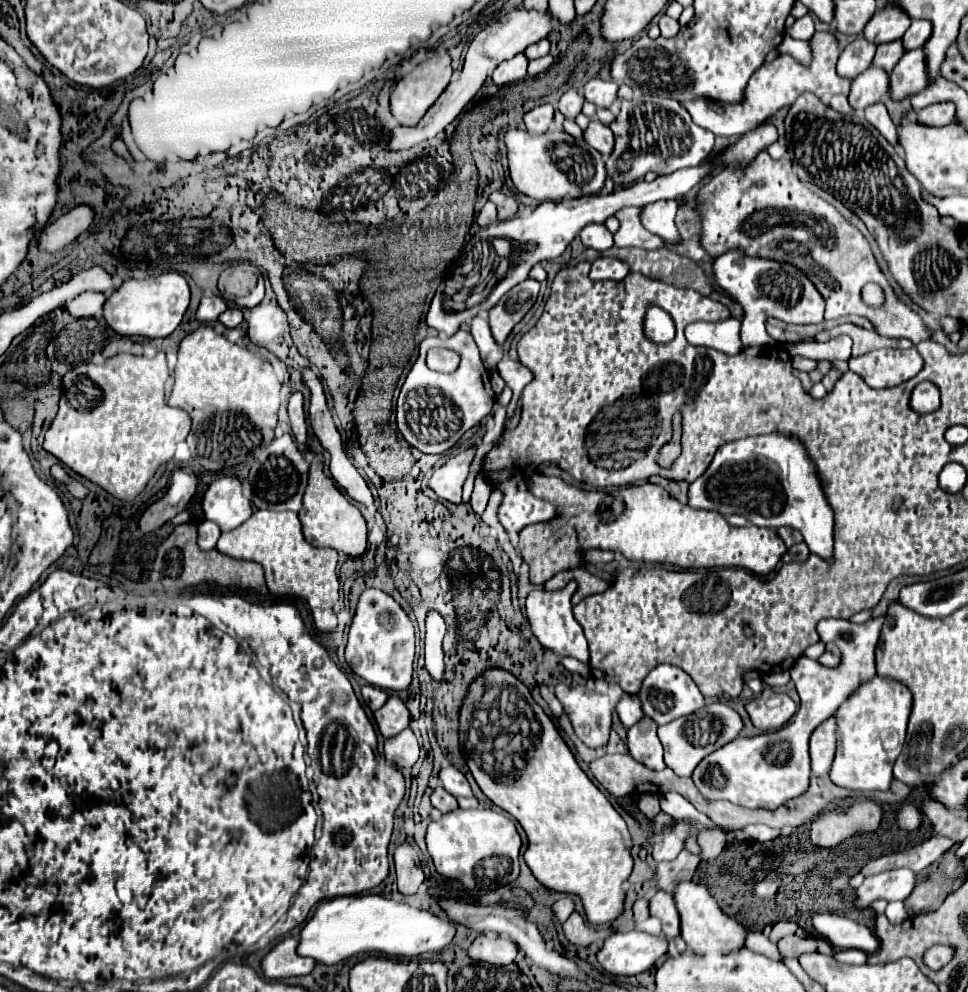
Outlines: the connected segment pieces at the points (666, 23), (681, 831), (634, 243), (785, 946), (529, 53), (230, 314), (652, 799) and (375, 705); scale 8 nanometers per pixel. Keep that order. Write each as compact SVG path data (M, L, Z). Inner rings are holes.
M661 15L659 27L661 27L661 35L663 35L663 37L673 37L673 35L677 35L677 31L679 31L679 21L675 21L675 19L667 17L667 15Z
M677 821L673 827L665 829L663 835L655 837L655 845L653 845L653 859L659 861L673 861L679 851L685 847L685 837L689 833L687 829L689 821Z
M623 207L615 213L621 227L614 234L614 244L617 247L641 247L641 249L659 249L663 245L661 237L649 233L639 221L639 207Z
M787 935L777 945L779 945L779 951L783 957L795 957L795 959L803 953L815 953L817 951L817 941L813 937Z
M541 39L541 41L533 43L533 45L529 45L523 53L525 53L525 57L527 57L529 61L531 61L531 59L539 59L539 57L543 57L543 55L549 53L549 41L547 41L547 39Z
M229 307L225 313L219 315L219 321L221 321L225 327L237 327L237 325L243 321L243 313L241 313L241 309L237 309L237 307Z
M651 793L641 795L641 799L639 799L639 809L641 809L649 819L653 819L653 817L657 815L657 797L651 795Z
M365 685L365 687L361 689L361 695L363 695L363 701L369 705L371 711L377 711L377 709L387 701L387 697L389 697L383 689L373 687L373 685Z

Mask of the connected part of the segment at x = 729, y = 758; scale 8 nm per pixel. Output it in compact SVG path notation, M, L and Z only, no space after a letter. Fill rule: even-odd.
M885 613L865 623L853 623L849 619L819 621L819 635L833 639L841 651L841 663L837 667L825 667L813 659L799 657L799 661L795 661L791 667L791 681L801 697L801 709L795 713L795 721L779 731L761 733L757 737L737 737L735 741L723 745L723 749L711 753L711 757L705 757L691 775L699 793L703 793L703 797L709 801L725 799L735 805L763 809L775 809L785 801L805 793L811 777L807 751L809 735L821 721L831 717L861 683L867 683L871 677L875 677L875 645L883 621Z

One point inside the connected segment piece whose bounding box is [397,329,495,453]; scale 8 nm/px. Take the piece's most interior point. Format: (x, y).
(468, 389)

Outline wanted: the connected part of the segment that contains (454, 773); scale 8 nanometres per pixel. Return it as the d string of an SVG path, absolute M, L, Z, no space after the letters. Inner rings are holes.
M445 765L445 767L439 771L439 779L441 779L443 787L445 787L453 797L473 797L471 787L469 787L465 775L463 775L457 767Z

